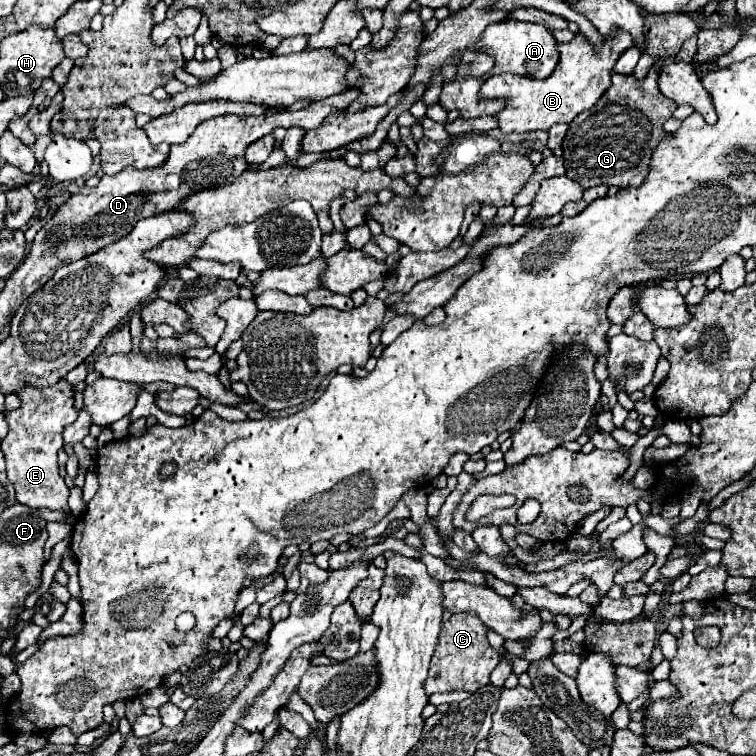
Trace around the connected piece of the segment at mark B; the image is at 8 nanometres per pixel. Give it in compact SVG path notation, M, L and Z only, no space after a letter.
M616 31L612 39L606 37L604 47L592 47L582 35L576 33L576 37L570 43L558 43L560 51L560 63L554 69L554 73L544 79L526 79L518 75L492 75L484 81L480 89L482 99L504 99L504 109L496 113L498 129L508 133L530 133L530 131L548 131L556 123L570 123L580 111L592 107L602 93L610 87L610 75L612 67L618 61L618 57L632 47L632 37L624 35L624 31Z

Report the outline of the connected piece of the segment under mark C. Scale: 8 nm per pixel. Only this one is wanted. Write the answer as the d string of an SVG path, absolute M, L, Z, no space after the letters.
M452 615L440 629L440 643L432 655L430 673L424 681L424 689L428 695L444 693L444 691L458 691L464 689L468 693L478 691L490 681L490 673L496 667L498 651L486 639L486 627L476 619L476 615Z

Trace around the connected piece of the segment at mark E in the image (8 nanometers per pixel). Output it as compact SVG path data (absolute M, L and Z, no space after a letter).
M60 379L58 383L50 387L34 387L24 385L16 393L22 401L18 409L6 411L6 423L10 427L8 435L2 439L2 453L6 457L6 475L8 481L16 489L16 499L22 505L28 507L48 507L52 511L64 511L68 513L68 495L64 479L58 475L58 461L56 453L62 449L62 431L66 425L74 423L78 417L78 411L74 407L74 393L72 385L66 379Z

